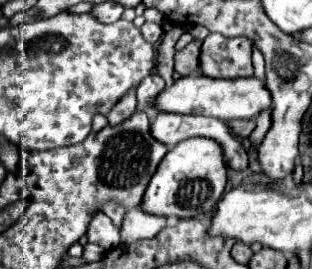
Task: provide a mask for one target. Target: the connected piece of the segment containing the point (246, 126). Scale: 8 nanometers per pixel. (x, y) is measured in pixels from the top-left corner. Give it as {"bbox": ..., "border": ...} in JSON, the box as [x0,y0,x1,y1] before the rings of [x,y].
{"bbox":[229,120,255,138],"border":[[[231,120],[229,126],[235,134],[239,134],[241,138],[247,138],[255,129],[255,122],[253,120]]]}

